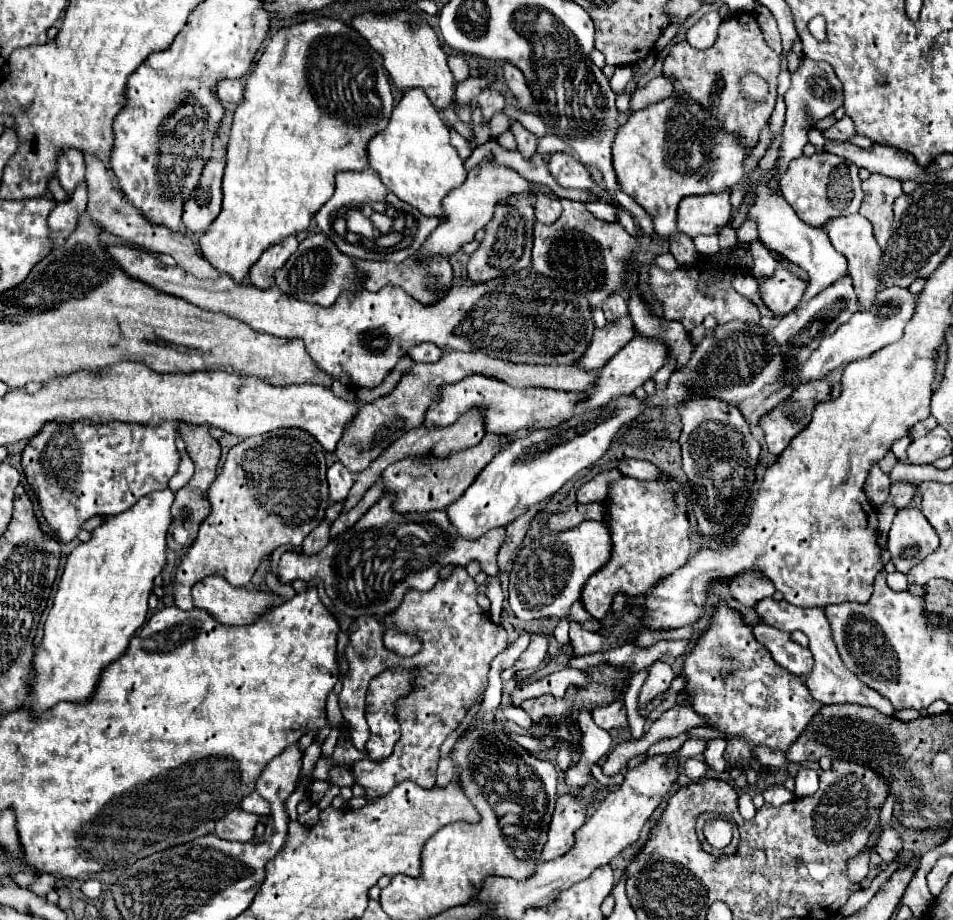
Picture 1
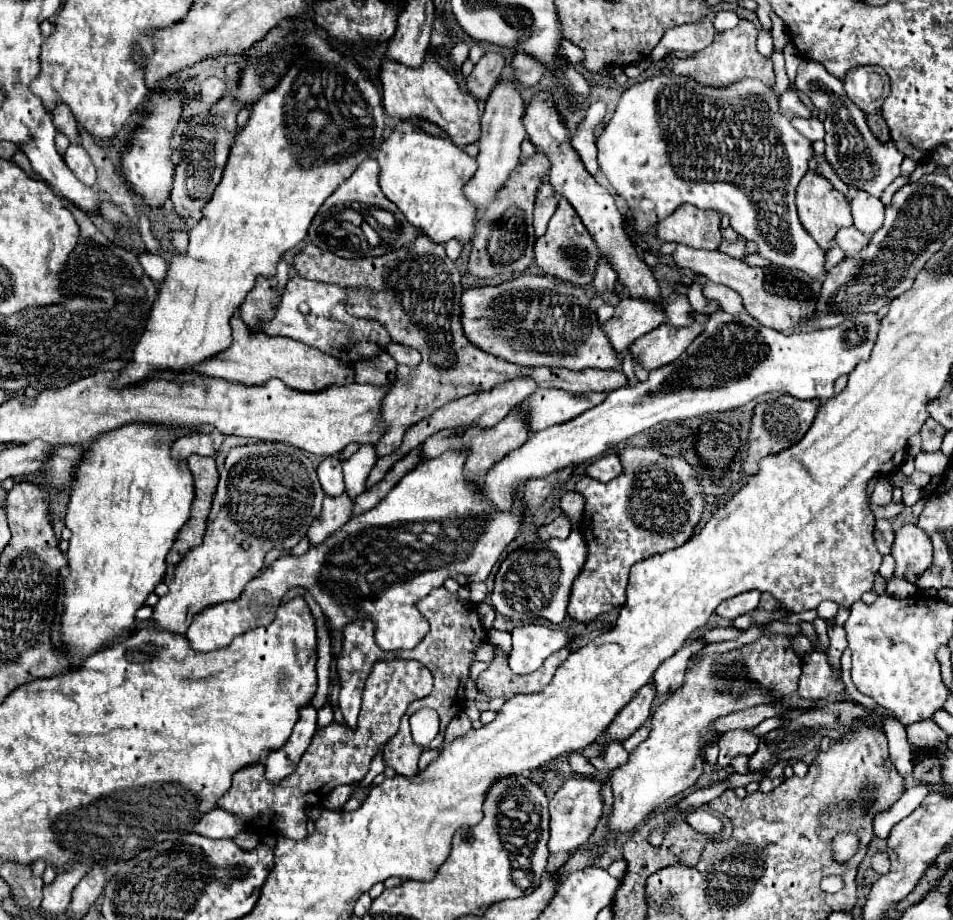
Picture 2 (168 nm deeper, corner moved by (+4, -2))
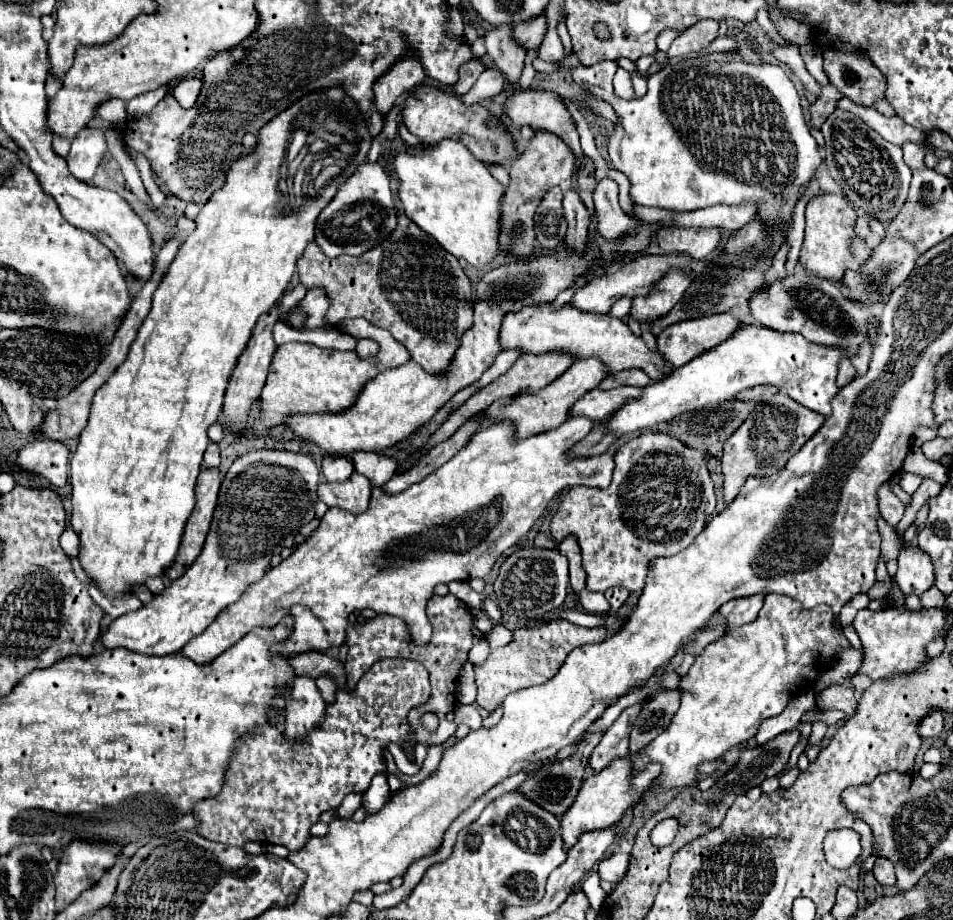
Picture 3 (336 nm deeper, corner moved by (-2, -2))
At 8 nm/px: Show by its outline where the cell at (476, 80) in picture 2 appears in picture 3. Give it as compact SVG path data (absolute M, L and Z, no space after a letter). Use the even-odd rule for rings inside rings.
M541 14L537 20L531 20L529 24L515 24L513 40L529 52L529 50L535 50L543 42L545 30L547 30L547 24L545 24L545 16Z

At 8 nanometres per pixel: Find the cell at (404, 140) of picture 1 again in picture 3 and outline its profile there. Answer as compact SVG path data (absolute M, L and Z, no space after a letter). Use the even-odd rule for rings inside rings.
M441 140L435 146L419 148L415 154L405 146L393 160L393 172L399 182L401 208L423 232L475 268L493 260L499 252L499 198L505 188L461 142Z

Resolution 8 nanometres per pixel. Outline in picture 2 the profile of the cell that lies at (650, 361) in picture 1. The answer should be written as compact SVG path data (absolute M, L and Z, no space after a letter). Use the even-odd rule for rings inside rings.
M665 322L653 332L647 332L643 338L637 338L631 344L631 352L635 362L643 364L647 370L655 370L663 364L671 364L671 360L677 360L699 332L703 332L703 326L697 322L689 326L673 326Z

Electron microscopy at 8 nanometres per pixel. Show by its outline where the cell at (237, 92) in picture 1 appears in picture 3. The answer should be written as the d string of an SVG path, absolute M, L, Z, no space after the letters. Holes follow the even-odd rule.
M183 78L181 82L177 82L173 96L183 108L193 108L193 104L197 104L201 88L203 88L203 82L199 78Z

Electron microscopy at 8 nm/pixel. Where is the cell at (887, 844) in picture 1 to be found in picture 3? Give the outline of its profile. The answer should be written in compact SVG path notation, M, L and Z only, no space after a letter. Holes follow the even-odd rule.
M879 858L873 866L873 874L875 878L885 884L885 886L893 886L895 884L895 868L887 858Z

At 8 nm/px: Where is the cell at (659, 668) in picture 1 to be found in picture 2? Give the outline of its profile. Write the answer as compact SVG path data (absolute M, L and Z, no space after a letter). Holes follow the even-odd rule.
M647 684L647 688L639 688L635 698L623 708L623 712L619 712L619 716L615 716L611 728L607 728L605 736L599 740L601 744L599 754L603 754L611 742L625 742L639 726L643 726L649 720L653 698L655 698L653 684Z

